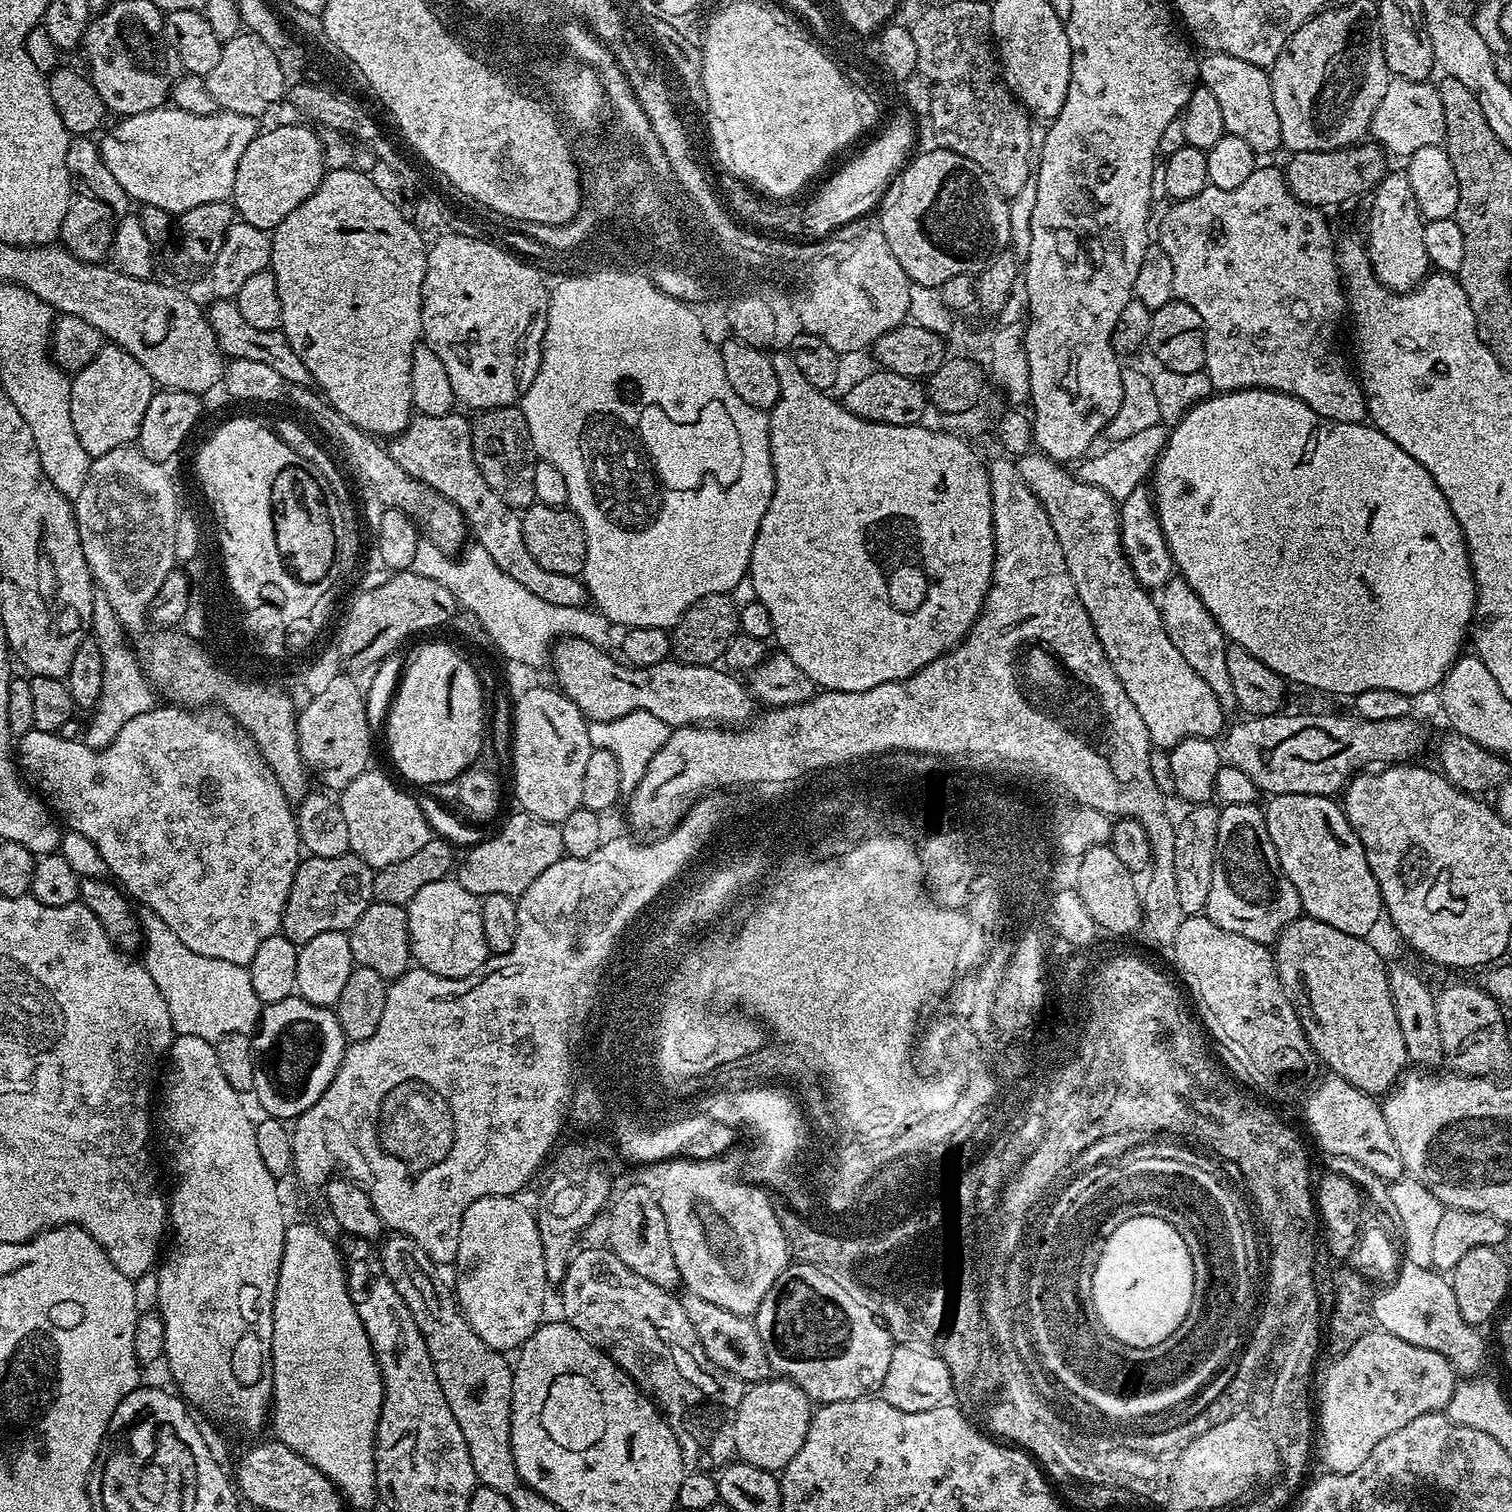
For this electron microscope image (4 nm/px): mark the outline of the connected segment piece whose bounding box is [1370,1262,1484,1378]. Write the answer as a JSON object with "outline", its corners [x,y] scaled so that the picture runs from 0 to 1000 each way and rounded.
{"outline":[[[927,835],[924,845],[906,860],[908,874],[915,880],[933,888],[933,890],[940,890],[954,896],[959,901],[964,911],[974,911],[981,902],[981,886],[978,884],[977,876],[971,876],[964,866],[960,847],[948,838],[941,839]]]}

